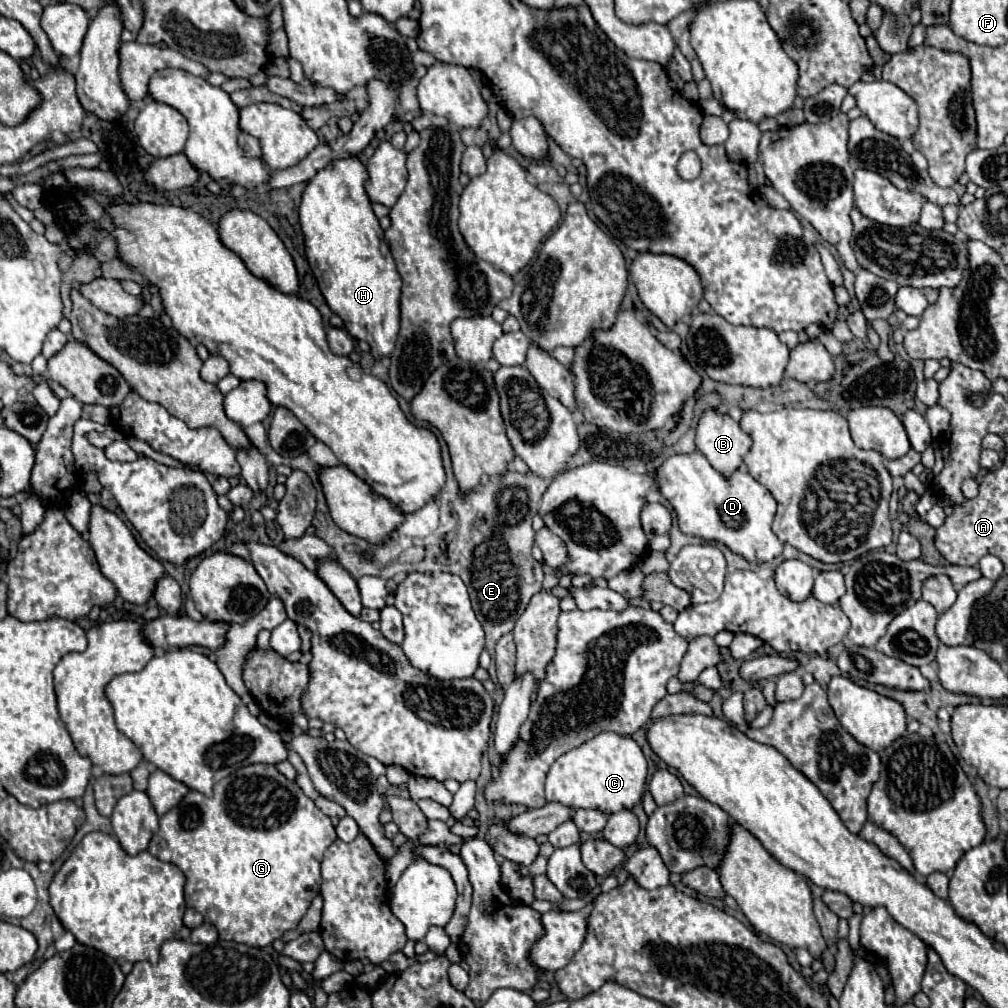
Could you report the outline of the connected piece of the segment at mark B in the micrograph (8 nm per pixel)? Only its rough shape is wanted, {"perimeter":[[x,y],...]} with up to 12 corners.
{"perimeter":[[709,410],[697,450],[729,478],[751,438],[727,414]]}

